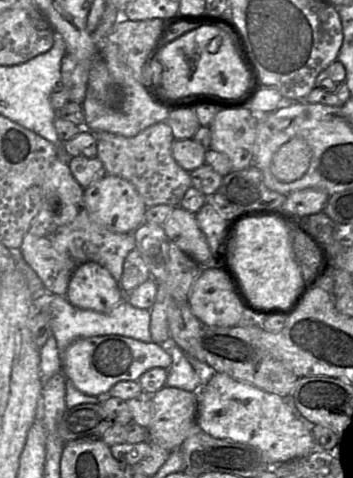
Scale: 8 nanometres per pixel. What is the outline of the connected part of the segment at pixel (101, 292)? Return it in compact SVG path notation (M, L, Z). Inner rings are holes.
M86 262L74 271L66 298L77 308L108 313L124 299L124 292L106 268Z

